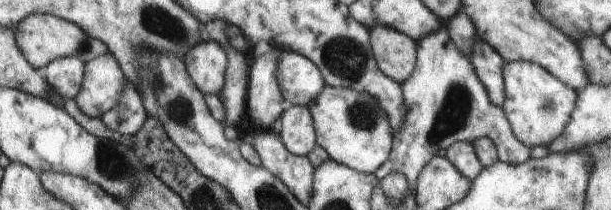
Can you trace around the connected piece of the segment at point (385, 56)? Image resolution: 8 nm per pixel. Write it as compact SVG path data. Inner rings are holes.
M378 24L370 30L370 46L376 66L386 78L392 78L398 84L410 78L416 68L418 42L396 32L394 28Z

